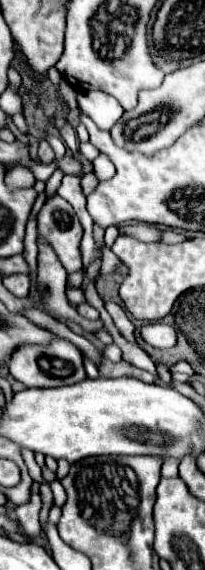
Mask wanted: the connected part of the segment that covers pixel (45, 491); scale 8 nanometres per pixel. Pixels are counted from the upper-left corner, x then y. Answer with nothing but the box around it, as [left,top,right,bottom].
[39,484,53,526]

